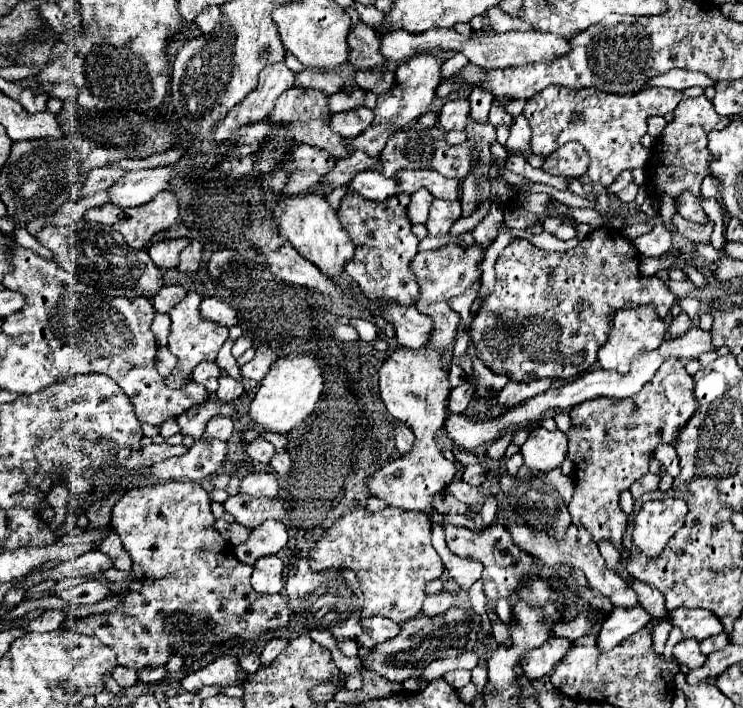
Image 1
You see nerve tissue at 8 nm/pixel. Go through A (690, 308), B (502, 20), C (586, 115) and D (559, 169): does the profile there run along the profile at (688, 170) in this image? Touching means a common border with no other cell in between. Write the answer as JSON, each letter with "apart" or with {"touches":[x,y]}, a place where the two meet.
{"A":"apart","B":"apart","C":{"touches":[649,158]},"D":"apart"}

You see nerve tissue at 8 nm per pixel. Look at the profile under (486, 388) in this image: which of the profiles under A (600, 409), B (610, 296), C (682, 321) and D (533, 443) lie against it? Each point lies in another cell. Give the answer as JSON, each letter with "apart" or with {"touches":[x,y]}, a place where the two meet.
{"A":"apart","B":{"touches":[485,365]},"C":"apart","D":"apart"}

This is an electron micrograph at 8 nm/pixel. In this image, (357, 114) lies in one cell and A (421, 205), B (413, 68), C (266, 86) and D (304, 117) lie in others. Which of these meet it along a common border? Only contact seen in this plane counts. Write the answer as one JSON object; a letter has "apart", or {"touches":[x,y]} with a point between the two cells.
{"A":"apart","B":{"touches":[373,116]},"C":"apart","D":{"touches":[332,130]}}

